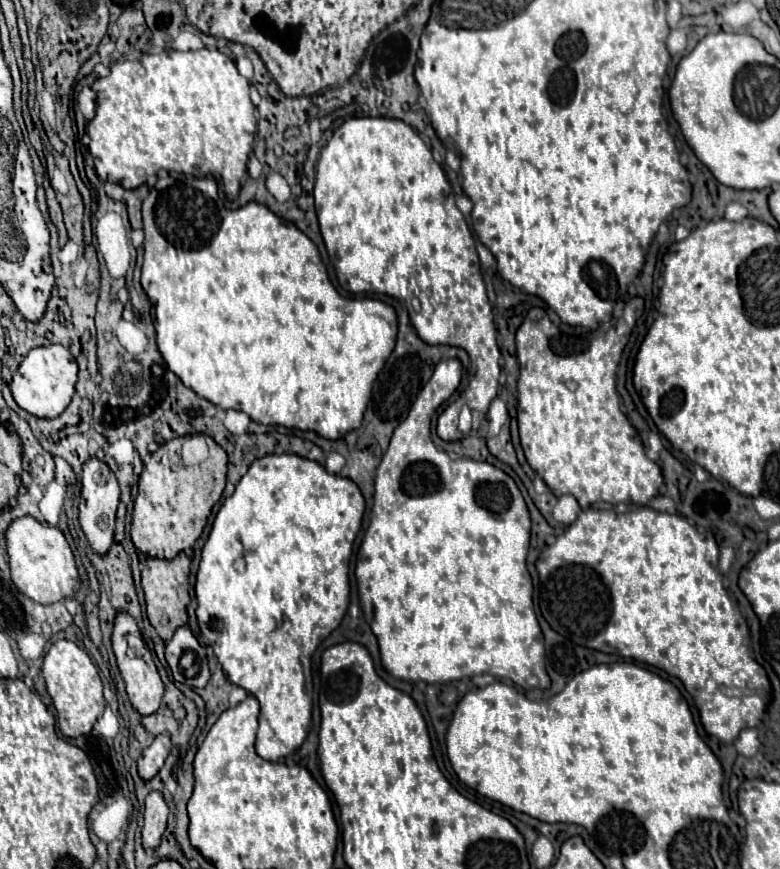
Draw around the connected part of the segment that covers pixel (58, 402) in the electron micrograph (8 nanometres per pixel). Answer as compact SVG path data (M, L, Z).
M46 345L32 349L24 361L20 363L18 371L12 377L10 389L16 403L40 419L56 419L72 401L74 387L78 379L78 363L72 353L62 345Z

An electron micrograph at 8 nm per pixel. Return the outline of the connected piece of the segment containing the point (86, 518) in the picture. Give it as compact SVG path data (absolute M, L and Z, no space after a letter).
M98 459L86 461L82 475L82 497L80 497L80 527L92 551L96 551L98 555L104 555L104 551L108 551L108 547L112 545L118 501L120 501L120 487L114 473Z

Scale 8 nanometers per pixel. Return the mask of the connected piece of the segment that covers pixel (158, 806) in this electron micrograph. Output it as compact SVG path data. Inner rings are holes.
M152 791L146 797L144 805L144 827L142 827L142 847L146 851L154 851L160 845L160 839L166 831L166 817L168 817L168 805L162 799L160 793Z

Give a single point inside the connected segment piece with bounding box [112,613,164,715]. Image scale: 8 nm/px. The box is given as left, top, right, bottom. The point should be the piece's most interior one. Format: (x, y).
(145, 689)

